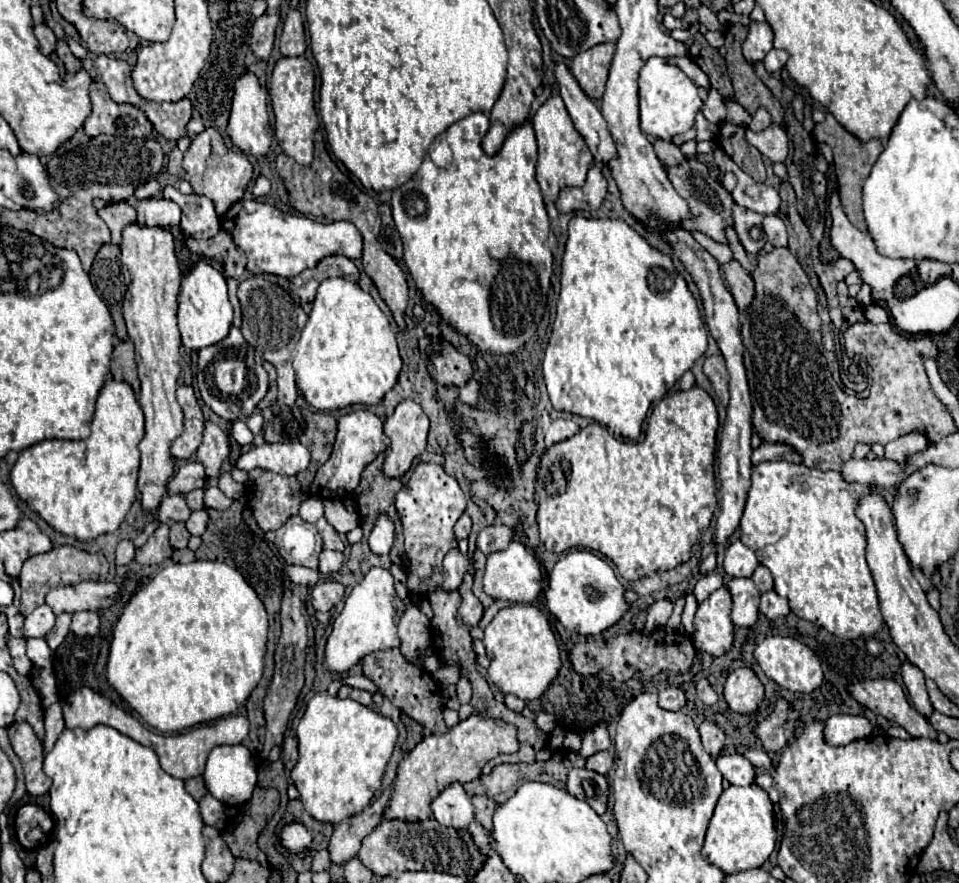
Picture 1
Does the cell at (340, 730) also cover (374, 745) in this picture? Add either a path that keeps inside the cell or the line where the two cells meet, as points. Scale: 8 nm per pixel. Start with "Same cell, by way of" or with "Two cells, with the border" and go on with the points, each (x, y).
Same cell, by way of (358, 743)

